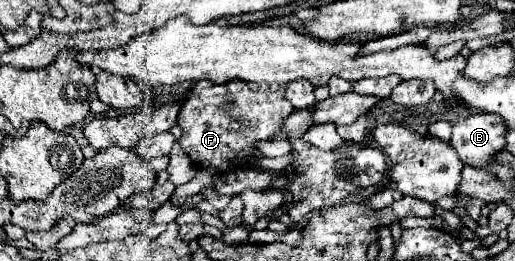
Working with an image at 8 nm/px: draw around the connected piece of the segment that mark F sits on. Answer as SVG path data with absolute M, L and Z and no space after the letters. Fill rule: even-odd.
M198 81L196 87L190 91L188 99L184 101L180 113L178 113L178 125L182 127L182 137L180 137L180 147L184 153L192 159L192 163L198 169L214 167L218 169L220 175L248 167L250 157L260 157L260 151L256 151L258 141L270 141L284 125L284 119L294 111L292 103L282 97L282 91L252 91L244 81L230 81L224 85L214 85L212 81Z

